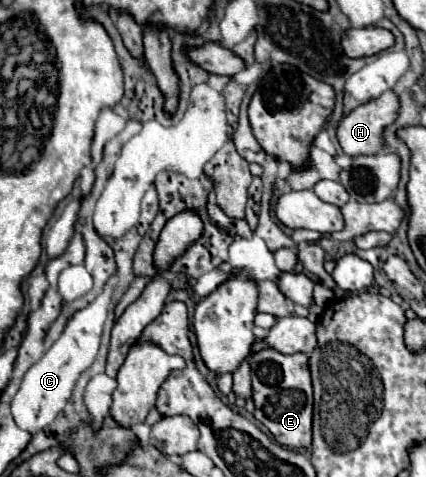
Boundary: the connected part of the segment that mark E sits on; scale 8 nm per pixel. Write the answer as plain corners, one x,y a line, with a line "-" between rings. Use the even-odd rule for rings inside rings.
265,348
261,352
253,352
249,358
251,378
253,378
253,416
273,434
273,438
293,450
311,448
313,432
313,388
311,388
311,372
307,354
281,354
277,350

